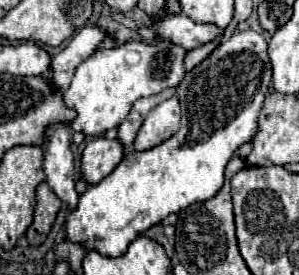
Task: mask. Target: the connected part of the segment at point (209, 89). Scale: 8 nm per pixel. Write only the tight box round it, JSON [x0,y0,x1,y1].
[65,30,271,258]

